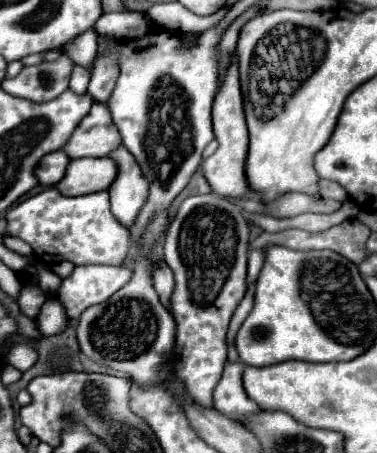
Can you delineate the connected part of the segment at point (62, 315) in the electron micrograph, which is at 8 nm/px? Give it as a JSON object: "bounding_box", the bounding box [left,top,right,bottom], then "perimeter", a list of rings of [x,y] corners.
{"bounding_box":[38,297,70,335],"perimeter":[[[52,297],[44,303],[42,313],[38,317],[38,325],[44,335],[58,335],[70,325],[70,319],[64,311],[64,305],[60,305],[60,301],[56,297]]]}

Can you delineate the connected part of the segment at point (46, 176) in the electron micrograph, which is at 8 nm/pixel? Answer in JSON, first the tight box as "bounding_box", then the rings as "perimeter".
{"bounding_box":[34,151,70,185],"perimeter":[[[62,151],[48,153],[40,159],[34,175],[36,175],[40,185],[56,185],[64,177],[68,163],[70,163],[70,159]]]}

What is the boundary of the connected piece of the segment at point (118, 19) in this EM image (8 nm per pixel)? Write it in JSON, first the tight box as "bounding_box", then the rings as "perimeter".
{"bounding_box":[94,11,154,39],"perimeter":[[[116,11],[104,13],[94,27],[98,35],[114,35],[116,39],[140,39],[148,31],[152,31],[154,23],[146,13]]]}

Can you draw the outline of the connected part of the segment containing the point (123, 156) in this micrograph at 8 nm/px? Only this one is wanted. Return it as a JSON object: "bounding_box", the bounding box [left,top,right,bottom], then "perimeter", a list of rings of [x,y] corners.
{"bounding_box":[108,145,148,227],"perimeter":[[[122,145],[116,147],[114,151],[110,151],[108,157],[114,159],[116,169],[118,169],[118,175],[108,189],[112,213],[124,227],[130,227],[134,223],[140,207],[146,201],[148,181],[142,177],[142,171],[140,171],[136,159]]]}

